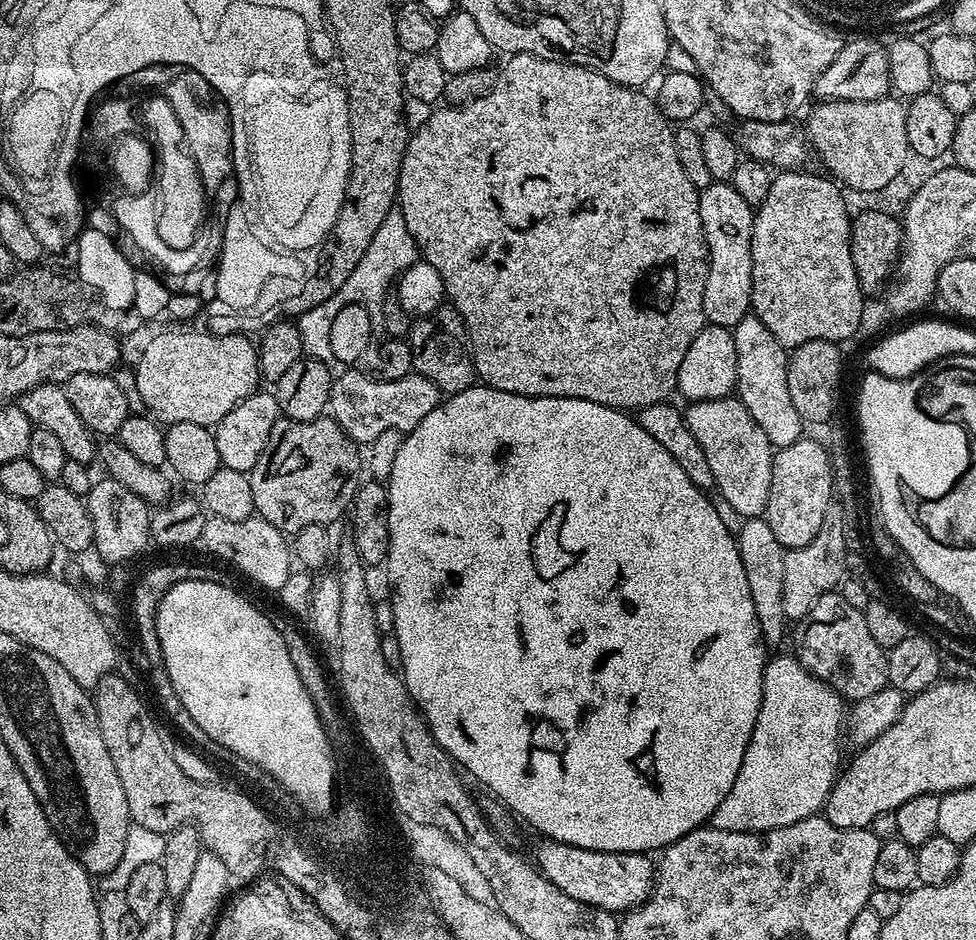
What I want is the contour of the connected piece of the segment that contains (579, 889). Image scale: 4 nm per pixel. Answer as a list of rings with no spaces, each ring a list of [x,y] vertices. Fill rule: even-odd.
[[[547,838],[539,841],[536,860],[539,871],[562,894],[570,894],[592,908],[604,908],[613,914],[624,914],[640,907],[654,887],[654,864],[643,852],[599,852],[589,848],[575,848]]]

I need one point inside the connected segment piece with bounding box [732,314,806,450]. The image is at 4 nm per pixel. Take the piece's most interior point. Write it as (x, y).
(761, 361)

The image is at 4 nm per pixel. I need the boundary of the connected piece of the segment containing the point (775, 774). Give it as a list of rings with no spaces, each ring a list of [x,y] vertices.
[[[795,655],[776,656],[773,660],[771,657],[764,670],[764,701],[758,710],[758,722],[754,722],[754,734],[746,746],[746,754],[742,758],[738,778],[734,778],[734,786],[730,786],[726,798],[722,798],[722,802],[718,802],[714,814],[710,817],[711,827],[718,830],[730,830],[731,832],[769,832],[775,828],[790,826],[794,822],[802,822],[806,818],[817,815],[827,805],[828,796],[832,792],[832,785],[835,784],[836,777],[842,768],[842,760],[840,764],[840,727],[843,729],[845,724],[846,701],[844,697],[839,696],[830,685],[821,682],[817,676],[812,676],[800,665],[800,661],[796,659]]]

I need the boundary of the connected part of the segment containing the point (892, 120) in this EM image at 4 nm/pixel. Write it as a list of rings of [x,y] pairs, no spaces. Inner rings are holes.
[[[887,96],[885,98],[876,99],[874,101],[842,101],[842,100],[827,100],[817,103],[818,105],[810,114],[808,120],[808,130],[806,136],[809,140],[811,149],[818,154],[819,158],[824,161],[827,169],[825,171],[832,175],[841,185],[846,184],[848,187],[858,192],[878,192],[884,189],[888,184],[892,183],[905,166],[908,156],[910,157],[910,149],[908,147],[908,139],[906,138],[906,112],[907,107],[897,97]]]

